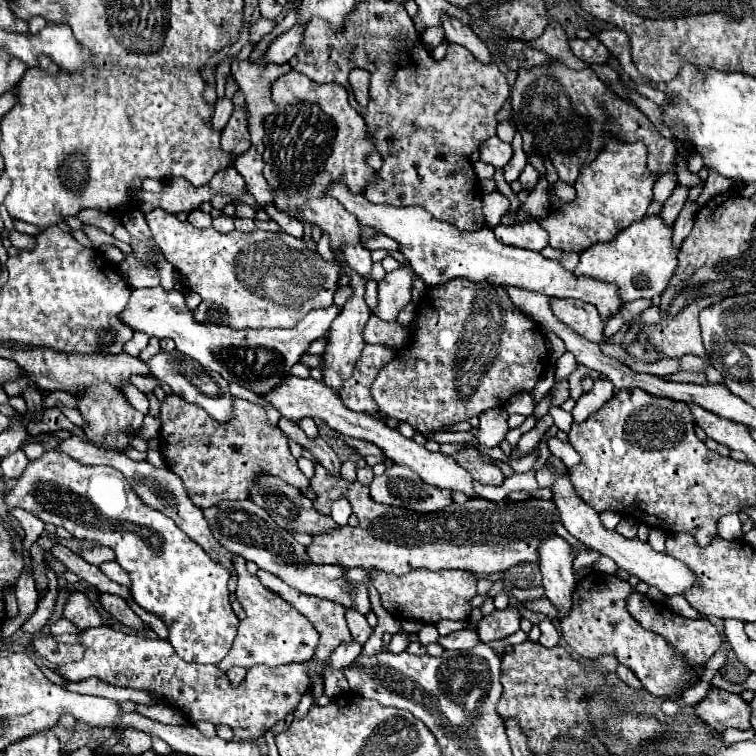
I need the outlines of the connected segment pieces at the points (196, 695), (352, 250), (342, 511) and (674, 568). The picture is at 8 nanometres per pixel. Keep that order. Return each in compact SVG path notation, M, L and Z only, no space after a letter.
M105 625L85 629L79 639L85 647L83 661L57 667L57 673L67 681L99 677L117 687L155 691L163 701L175 705L191 723L209 721L213 725L229 725L235 733L235 739L243 741L257 741L267 729L285 719L285 715L299 705L301 697L309 691L309 669L315 669L321 675L321 665L313 661L289 663L273 669L255 665L247 671L243 683L231 685L225 673L221 673L215 665L187 663L175 653L171 643L163 639L129 635Z
M359 243L357 245L343 245L341 249L345 261L349 263L349 267L353 271L357 271L359 275L367 275L371 271L371 253L367 249L363 249Z
M339 499L339 501L333 503L333 507L331 507L331 517L333 517L333 521L335 521L337 525L347 525L349 515L351 515L351 505L349 505L349 501Z
M557 477L557 481L551 487L551 491L553 491L553 501L557 505L557 511L559 511L563 527L575 539L579 539L585 547L595 549L595 551L599 551L605 557L611 557L629 575L635 575L641 581L645 581L647 585L657 587L667 597L685 595L689 589L701 585L701 581L695 577L695 573L685 563L681 563L679 559L675 559L675 557L671 557L667 553L653 551L649 547L649 543L643 543L639 539L627 539L627 537L621 537L617 531L605 529L603 523L599 521L599 513L595 509L591 509L591 505L587 505L579 495L575 495L575 487L571 485L569 477Z

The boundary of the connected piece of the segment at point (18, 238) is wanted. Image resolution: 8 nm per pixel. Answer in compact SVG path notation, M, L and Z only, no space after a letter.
M12 230L8 238L12 246L17 247L17 249L33 249L35 247L35 237L31 237L31 235Z

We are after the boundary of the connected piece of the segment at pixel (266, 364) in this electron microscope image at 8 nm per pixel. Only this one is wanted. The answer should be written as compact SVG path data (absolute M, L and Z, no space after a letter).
M151 287L151 289L133 289L127 309L123 309L121 313L121 321L127 323L127 327L131 327L135 333L147 333L149 337L157 337L157 339L173 339L177 349L183 355L193 357L195 361L199 361L205 369L217 371L221 373L227 381L235 381L245 389L251 389L257 395L263 395L267 391L271 391L273 387L277 387L287 375L289 369L299 361L301 353L307 351L307 347L311 345L311 341L315 341L317 337L327 335L331 321L339 315L341 307L331 305L327 309L315 309L311 311L295 329L241 329L235 331L231 327L223 327L223 325L213 325L213 323L197 323L193 319L193 313L189 311L189 307L185 305L185 297L181 291L173 289L173 291L165 291L161 287Z

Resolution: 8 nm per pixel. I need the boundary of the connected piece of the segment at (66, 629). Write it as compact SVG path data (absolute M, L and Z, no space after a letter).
M67 619L55 621L55 623L49 627L49 631L51 631L51 635L63 635L63 633L75 633L75 635L79 635L79 633L83 633L83 629L75 627L75 625L73 625L71 621L67 621Z

